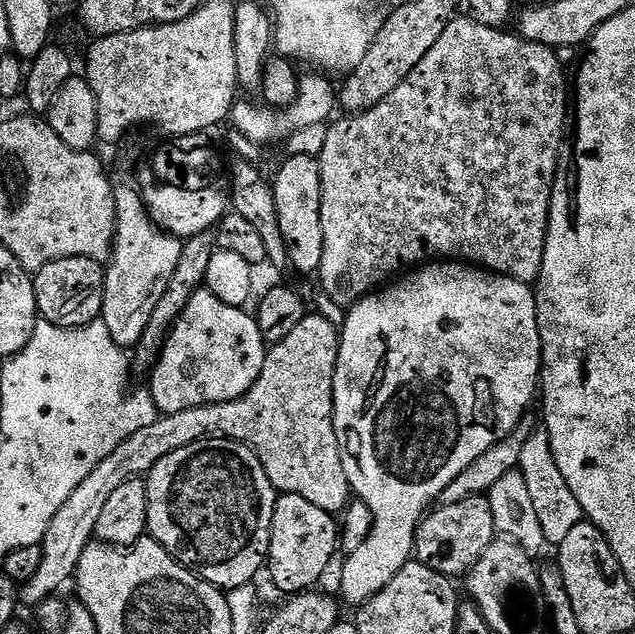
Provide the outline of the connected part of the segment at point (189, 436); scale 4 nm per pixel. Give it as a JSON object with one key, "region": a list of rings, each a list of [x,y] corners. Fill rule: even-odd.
{"region":[[[306,313],[303,320],[299,320],[297,327],[283,340],[272,343],[268,347],[263,372],[259,372],[259,380],[255,380],[252,388],[246,392],[242,398],[236,398],[223,404],[211,404],[210,406],[200,406],[199,408],[187,408],[183,412],[174,414],[161,414],[151,424],[151,428],[139,428],[135,436],[127,436],[67,496],[67,504],[55,512],[55,520],[45,533],[45,541],[40,548],[43,552],[43,561],[39,564],[35,576],[27,580],[20,587],[19,602],[22,607],[29,606],[35,608],[43,604],[43,600],[54,597],[65,585],[70,585],[71,579],[77,573],[77,565],[83,556],[83,552],[88,548],[89,543],[94,541],[99,516],[103,513],[103,508],[107,504],[107,499],[115,493],[115,488],[122,484],[127,484],[127,480],[132,478],[145,478],[163,456],[171,456],[171,452],[179,452],[179,448],[187,448],[187,444],[201,442],[204,438],[230,438],[233,442],[242,442],[244,446],[250,446],[259,456],[259,464],[263,464],[263,472],[267,472],[267,480],[281,494],[294,494],[303,496],[303,500],[311,500],[311,504],[316,504],[318,508],[323,508],[323,512],[334,516],[340,515],[351,501],[351,491],[347,472],[343,472],[343,460],[339,452],[339,440],[335,436],[335,424],[333,423],[333,385],[335,384],[335,372],[337,371],[337,361],[339,360],[339,348],[341,347],[341,336],[338,327],[333,327],[333,322],[329,318],[324,318],[321,314]]]}

